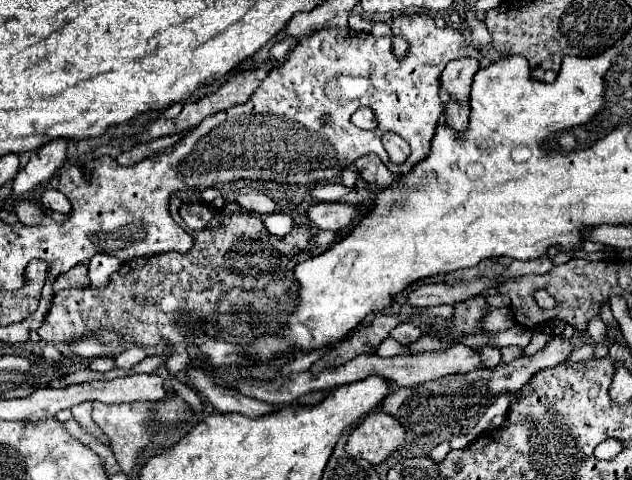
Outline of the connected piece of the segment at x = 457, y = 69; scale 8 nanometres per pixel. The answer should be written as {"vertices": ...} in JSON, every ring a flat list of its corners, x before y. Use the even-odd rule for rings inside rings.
{"vertices":[[476,59,450,61,450,65,446,65,446,69,442,71,442,77,440,77,442,87,448,91,448,95,452,99,456,99,458,103,462,101,464,105,468,105,472,77,476,75,476,71,479,69,480,64]]}

